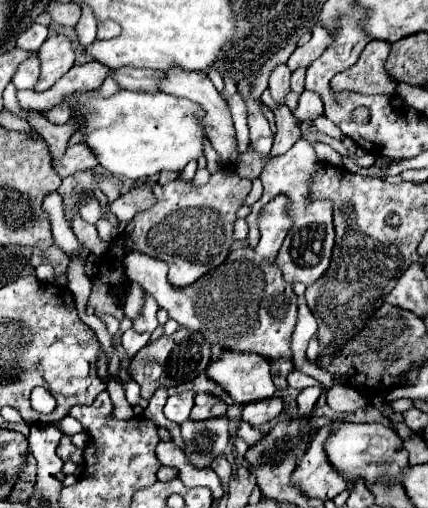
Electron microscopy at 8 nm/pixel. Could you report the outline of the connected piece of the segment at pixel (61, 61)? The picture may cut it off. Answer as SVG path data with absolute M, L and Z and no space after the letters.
M64 34L50 36L38 50L38 58L40 58L40 76L34 90L44 92L74 66L72 40Z

